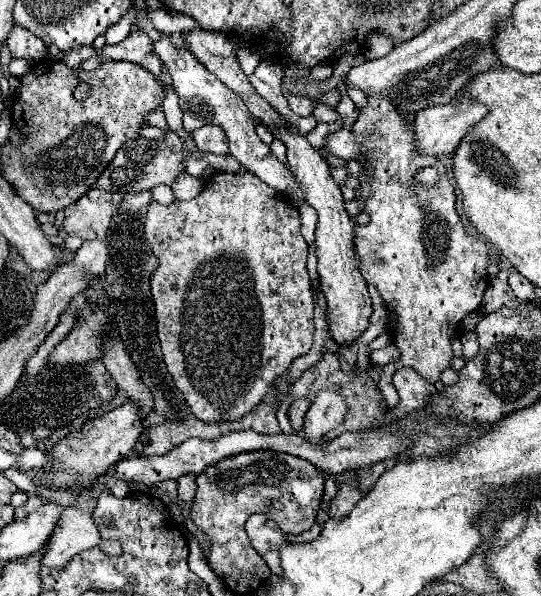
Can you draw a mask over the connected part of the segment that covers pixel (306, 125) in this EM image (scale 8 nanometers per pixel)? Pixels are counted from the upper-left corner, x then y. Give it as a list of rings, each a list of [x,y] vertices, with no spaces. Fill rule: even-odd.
[[[263,60],[259,64],[259,68],[249,76],[249,82],[255,86],[257,94],[267,100],[285,120],[287,124],[295,126],[299,130],[301,136],[305,136],[307,132],[311,132],[315,128],[315,120],[311,116],[307,118],[301,118],[297,116],[289,104],[287,104],[287,98],[281,94],[281,78],[283,78],[283,68],[279,62],[273,62],[273,60]]]

